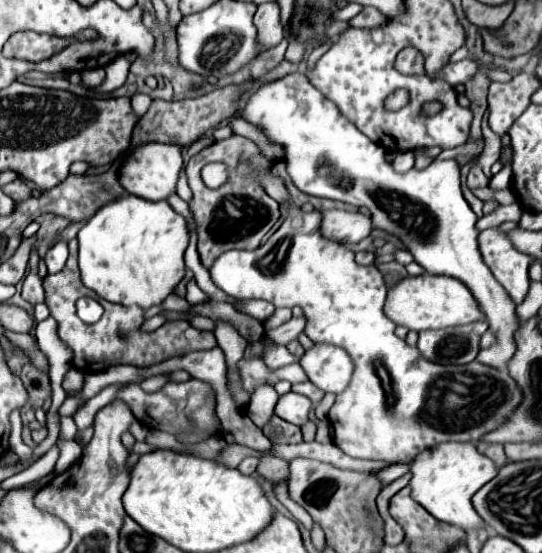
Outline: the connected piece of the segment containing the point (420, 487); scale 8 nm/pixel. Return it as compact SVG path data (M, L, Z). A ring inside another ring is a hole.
M440 443L440 445L434 445L430 449L424 449L412 463L412 481L410 481L410 487L412 487L412 497L432 515L436 517L438 521L444 521L448 525L456 525L460 527L462 531L470 531L470 529L486 529L490 531L490 527L486 527L484 519L478 515L478 511L474 509L472 505L472 497L474 493L484 487L490 479L496 477L498 469L494 467L494 463L478 453L476 445L474 443Z

